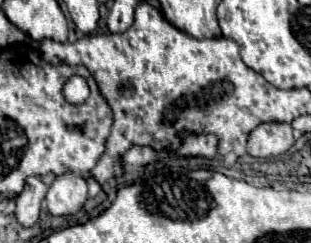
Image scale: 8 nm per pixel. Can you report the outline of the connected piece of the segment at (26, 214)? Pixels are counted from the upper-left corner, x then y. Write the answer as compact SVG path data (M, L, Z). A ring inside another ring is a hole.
M28 176L24 190L16 198L16 220L22 226L34 226L38 222L44 196L46 184L38 176Z

